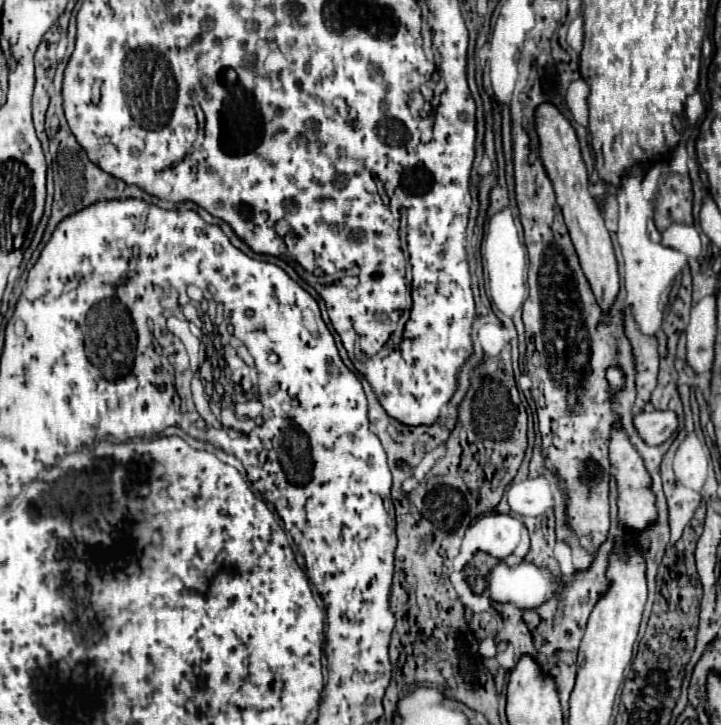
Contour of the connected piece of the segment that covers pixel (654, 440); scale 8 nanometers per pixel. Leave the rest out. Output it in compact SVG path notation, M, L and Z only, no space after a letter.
M644 410L634 416L634 428L648 446L658 446L676 430L676 414L668 410Z

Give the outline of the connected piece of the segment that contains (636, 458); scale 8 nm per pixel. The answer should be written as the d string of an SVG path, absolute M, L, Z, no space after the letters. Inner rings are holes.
M616 424L612 430L612 444L610 444L610 462L614 466L614 476L618 480L618 506L620 506L620 520L626 528L644 528L656 520L656 506L654 494L650 492L650 476L644 468L644 462L638 450L630 444L628 436Z

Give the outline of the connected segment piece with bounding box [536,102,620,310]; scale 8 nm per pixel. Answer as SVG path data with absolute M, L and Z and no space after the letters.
M544 102L536 108L536 132L540 138L540 160L554 186L556 204L560 206L564 214L564 222L568 226L570 238L580 258L580 266L596 294L598 304L606 310L610 308L610 304L614 302L620 290L618 264L616 264L610 232L604 226L604 220L602 220L602 214L594 196L588 192L588 172L580 156L580 144L578 144L576 132L572 124L568 122L568 118L550 102Z

